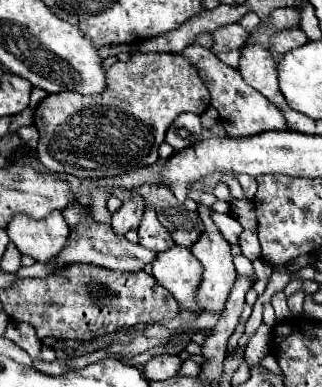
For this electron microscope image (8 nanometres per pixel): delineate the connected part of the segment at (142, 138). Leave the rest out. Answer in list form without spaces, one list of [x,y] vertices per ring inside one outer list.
[[[133,53],[129,61],[117,61],[115,65],[111,65],[105,81],[107,87],[103,93],[81,95],[75,91],[63,91],[47,95],[35,109],[35,127],[39,131],[37,157],[47,169],[75,177],[99,179],[153,165],[159,159],[157,149],[163,143],[169,125],[181,113],[201,115],[211,101],[209,91],[195,65],[185,55],[175,53]]]

